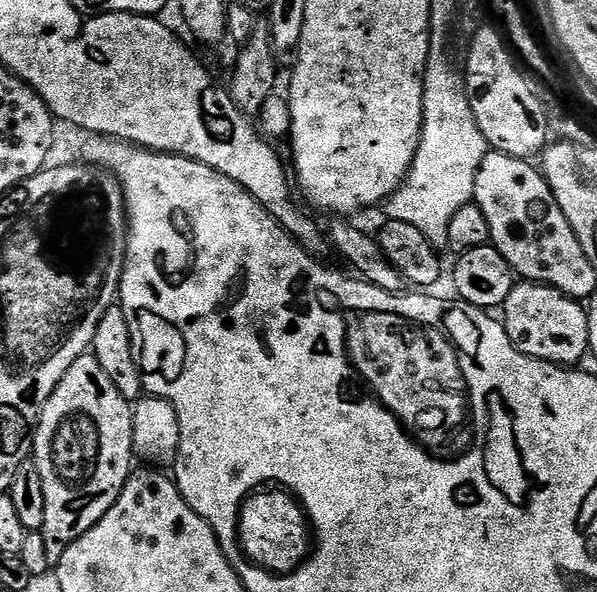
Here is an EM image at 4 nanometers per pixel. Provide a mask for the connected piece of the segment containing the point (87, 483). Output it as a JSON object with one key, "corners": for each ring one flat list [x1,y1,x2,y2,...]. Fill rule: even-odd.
{"corners":[[89,351,71,363,67,375,63,375,51,399,47,399,42,407,41,422,33,434,31,457,39,471,39,479,43,479,44,518,39,532,43,535,43,543,47,543,50,566,56,567,63,551,67,551,75,539,87,535,87,531,91,531,91,527,95,527,99,519,111,511,130,473,134,472,133,415,130,402,117,390,99,359]]}

